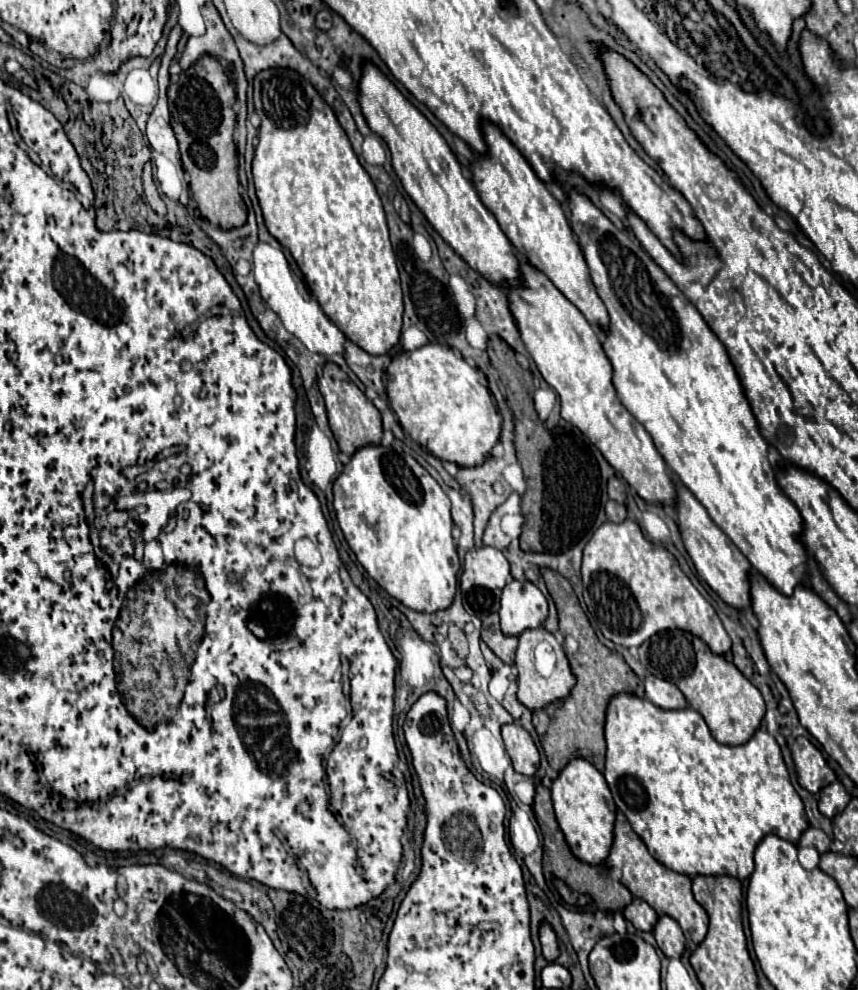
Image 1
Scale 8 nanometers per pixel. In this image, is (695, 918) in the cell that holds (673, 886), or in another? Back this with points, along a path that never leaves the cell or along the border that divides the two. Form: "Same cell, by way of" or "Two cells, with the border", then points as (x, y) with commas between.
Same cell, by way of (699, 914)

